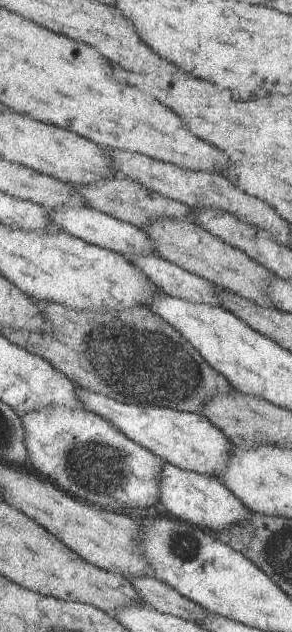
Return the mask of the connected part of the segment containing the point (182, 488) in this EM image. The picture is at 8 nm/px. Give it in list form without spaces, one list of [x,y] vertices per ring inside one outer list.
[[[171,463],[165,464],[160,488],[159,502],[171,516],[204,530],[224,531],[235,523],[246,522],[252,513],[218,476],[186,471]]]

